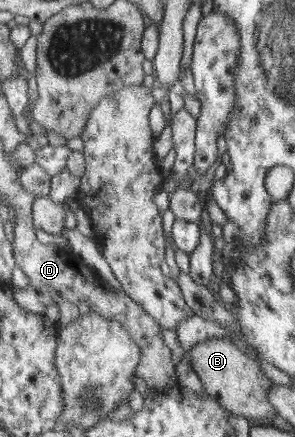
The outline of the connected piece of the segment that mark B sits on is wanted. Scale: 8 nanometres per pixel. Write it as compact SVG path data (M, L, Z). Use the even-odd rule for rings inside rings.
M224 338L196 343L196 347L192 347L186 355L190 357L192 367L198 372L208 395L220 400L228 411L248 419L269 421L276 417L276 410L272 408L268 396L270 395L268 391L272 389L270 377L266 377L262 365L244 353L234 341Z

